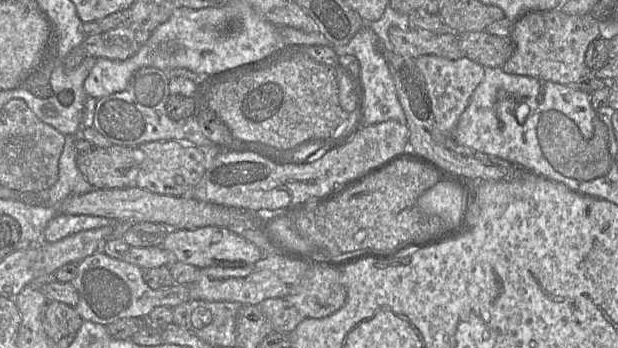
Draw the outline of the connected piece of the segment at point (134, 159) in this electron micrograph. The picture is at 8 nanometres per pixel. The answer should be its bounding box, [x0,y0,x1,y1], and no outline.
[76,144,141,189]

